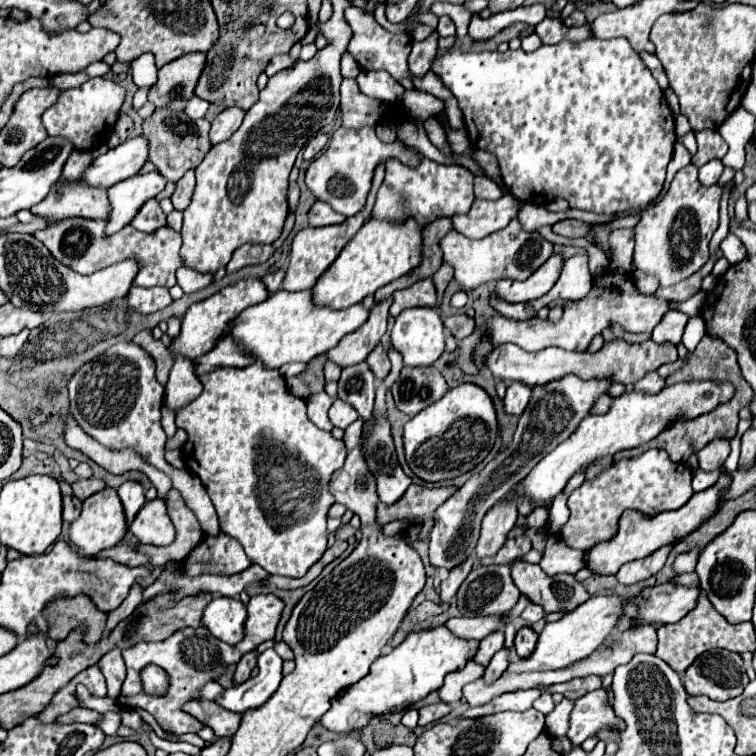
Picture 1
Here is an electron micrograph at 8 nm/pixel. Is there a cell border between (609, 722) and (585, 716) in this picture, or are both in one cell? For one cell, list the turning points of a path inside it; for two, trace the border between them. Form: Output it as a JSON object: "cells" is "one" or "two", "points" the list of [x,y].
{"cells":"one","points":[[597,716]]}

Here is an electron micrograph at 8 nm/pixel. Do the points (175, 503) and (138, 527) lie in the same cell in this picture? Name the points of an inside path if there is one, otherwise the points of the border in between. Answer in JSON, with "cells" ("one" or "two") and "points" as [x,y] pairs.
{"cells":"two","points":[[139,543],[154,545],[157,547],[169,546],[170,544],[174,543],[174,540],[176,539],[176,528],[167,512],[166,500]]}

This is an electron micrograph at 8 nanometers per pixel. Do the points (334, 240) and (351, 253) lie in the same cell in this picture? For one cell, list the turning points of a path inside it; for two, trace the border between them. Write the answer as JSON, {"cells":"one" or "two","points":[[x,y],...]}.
{"cells":"two","points":[[310,289],[340,255],[342,248],[350,243],[350,240],[354,238],[369,218]]}

